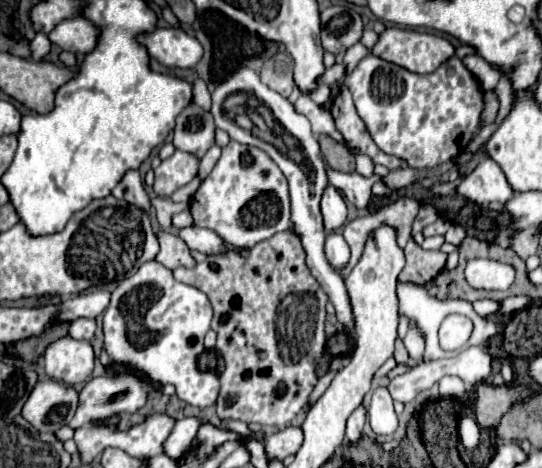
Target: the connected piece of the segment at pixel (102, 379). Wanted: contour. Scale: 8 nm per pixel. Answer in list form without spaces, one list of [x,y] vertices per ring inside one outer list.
[[[122,372],[116,376],[96,376],[96,378],[88,380],[84,384],[84,388],[80,390],[78,410],[76,410],[76,416],[72,418],[70,426],[80,428],[88,422],[98,422],[98,420],[110,418],[110,416],[118,414],[118,408],[138,408],[140,410],[146,404],[146,398],[148,398],[148,382],[142,380],[134,372]]]

